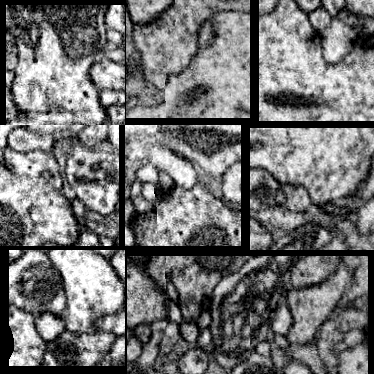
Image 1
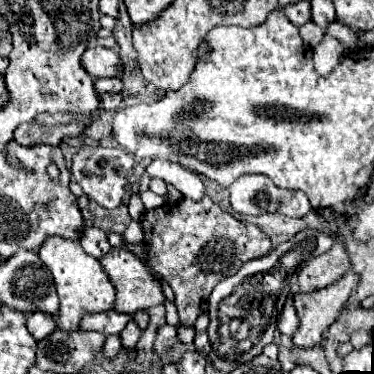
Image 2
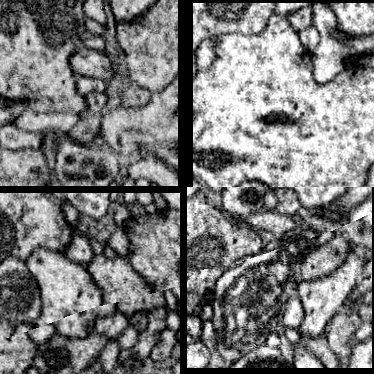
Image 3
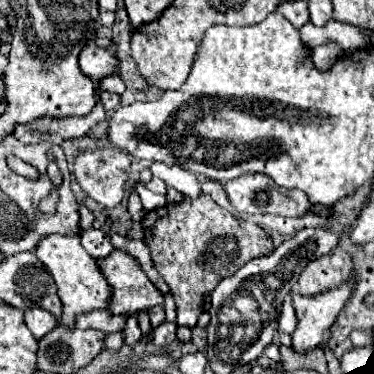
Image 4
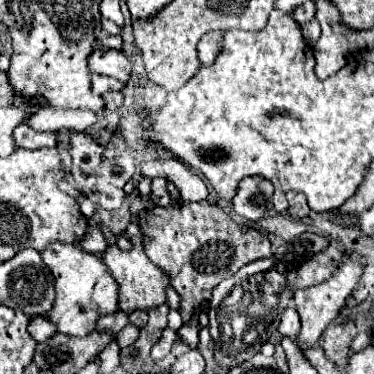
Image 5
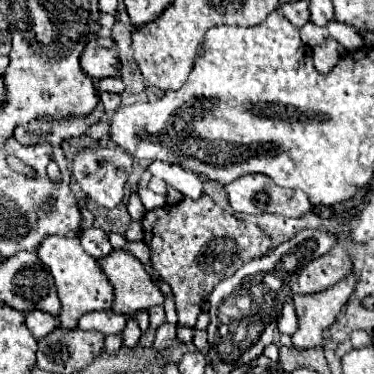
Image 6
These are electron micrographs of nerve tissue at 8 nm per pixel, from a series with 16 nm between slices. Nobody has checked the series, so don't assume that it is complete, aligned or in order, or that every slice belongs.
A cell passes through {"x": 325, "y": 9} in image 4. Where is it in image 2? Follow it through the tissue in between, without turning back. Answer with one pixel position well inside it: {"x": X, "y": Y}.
{"x": 324, "y": 12}

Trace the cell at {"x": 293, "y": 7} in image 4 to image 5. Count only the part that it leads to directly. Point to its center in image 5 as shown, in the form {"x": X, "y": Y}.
{"x": 305, "y": 14}

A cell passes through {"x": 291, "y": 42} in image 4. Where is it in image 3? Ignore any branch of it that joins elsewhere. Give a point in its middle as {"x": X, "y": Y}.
{"x": 258, "y": 116}

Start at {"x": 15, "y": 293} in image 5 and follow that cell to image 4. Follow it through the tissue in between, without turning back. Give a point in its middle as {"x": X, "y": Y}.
{"x": 22, "y": 282}

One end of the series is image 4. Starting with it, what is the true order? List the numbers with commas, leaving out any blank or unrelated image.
4, 6, 2, 1, 3, 5

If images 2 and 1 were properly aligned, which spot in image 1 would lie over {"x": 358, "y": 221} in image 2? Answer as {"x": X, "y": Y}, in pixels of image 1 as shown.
{"x": 358, "y": 215}

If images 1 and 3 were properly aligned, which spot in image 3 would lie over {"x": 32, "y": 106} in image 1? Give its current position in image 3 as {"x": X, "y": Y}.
{"x": 10, "y": 94}

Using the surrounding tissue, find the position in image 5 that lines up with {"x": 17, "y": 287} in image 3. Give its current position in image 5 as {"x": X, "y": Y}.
{"x": 32, "y": 279}

